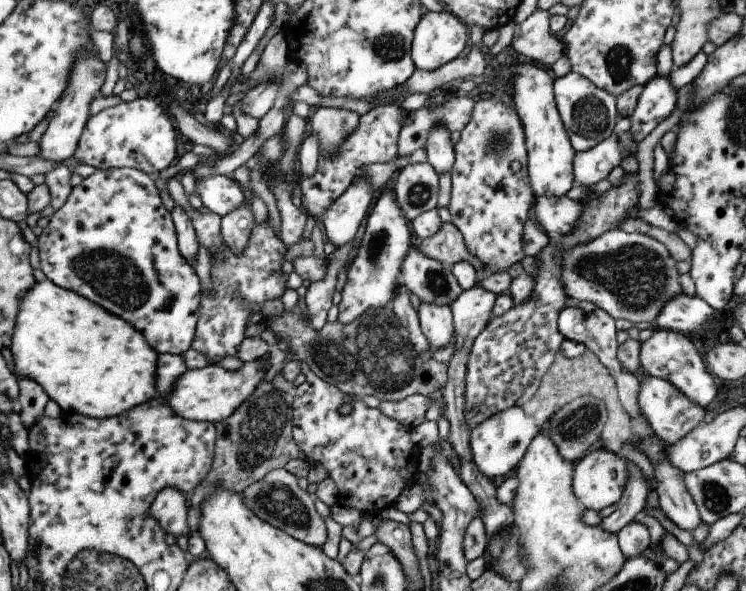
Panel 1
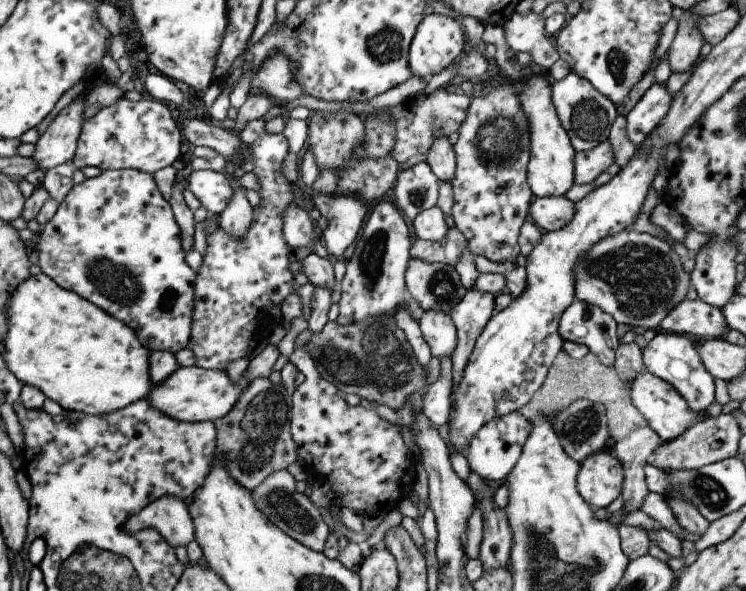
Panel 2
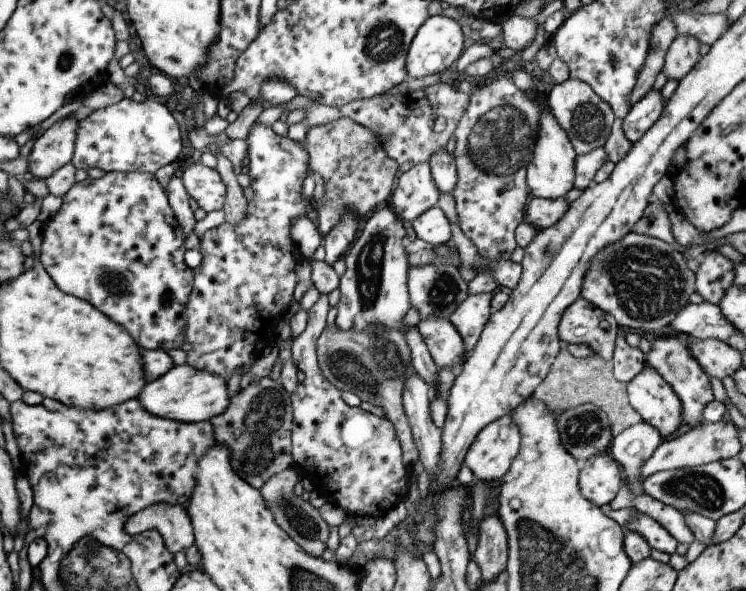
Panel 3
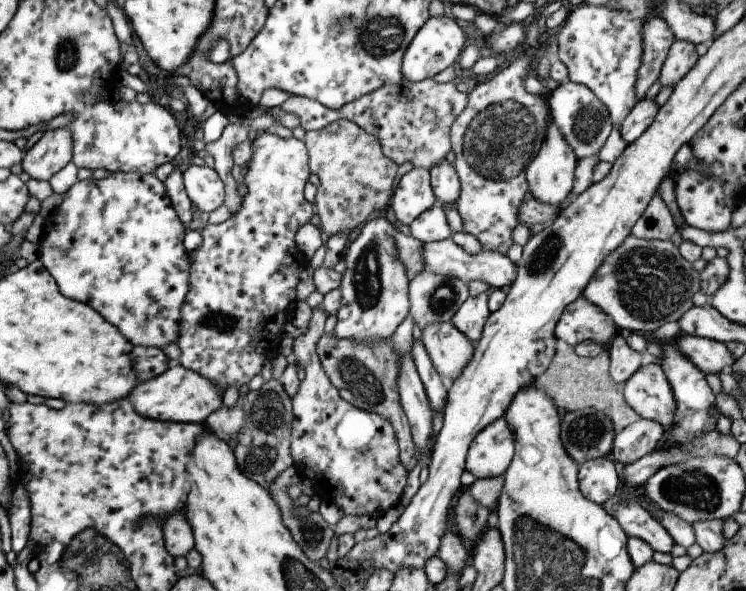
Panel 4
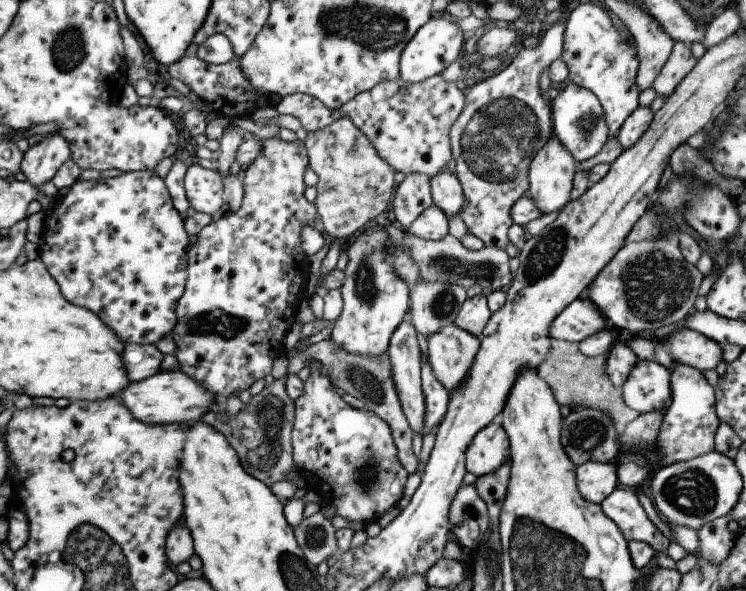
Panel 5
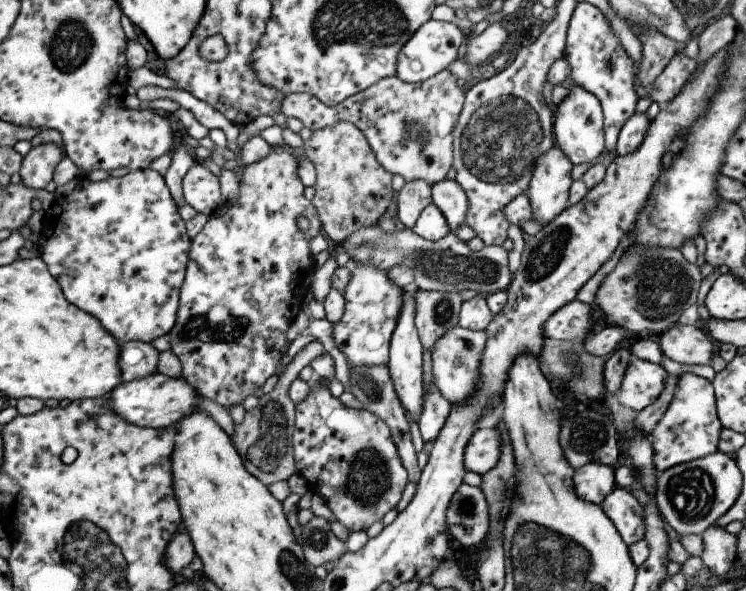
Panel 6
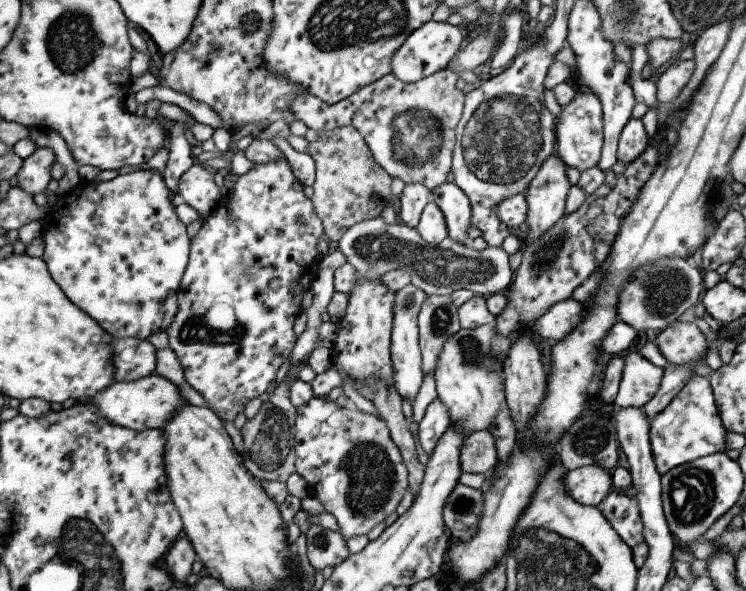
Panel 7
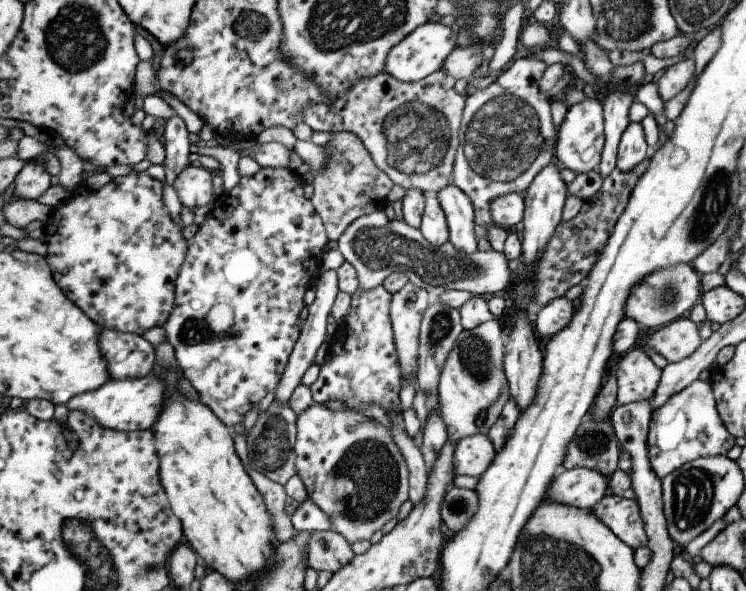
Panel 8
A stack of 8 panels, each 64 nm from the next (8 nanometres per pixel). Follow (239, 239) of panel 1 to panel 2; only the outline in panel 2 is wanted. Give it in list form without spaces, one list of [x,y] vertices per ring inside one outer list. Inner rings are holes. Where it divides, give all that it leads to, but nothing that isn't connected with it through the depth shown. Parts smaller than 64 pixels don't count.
[[[227,160],[226,167],[221,171],[221,174],[229,181],[233,196],[229,198],[229,202],[225,204],[225,208],[220,213],[218,226],[221,226],[233,240],[239,240],[243,238],[247,226],[251,224],[251,206],[245,198],[244,189],[238,180],[232,177]]]

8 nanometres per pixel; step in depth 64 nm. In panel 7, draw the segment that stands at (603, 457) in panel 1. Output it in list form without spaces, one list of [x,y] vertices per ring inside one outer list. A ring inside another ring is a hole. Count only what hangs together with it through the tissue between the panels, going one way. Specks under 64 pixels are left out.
[[[583,466],[561,476],[563,492],[583,506],[595,506],[613,490],[610,472],[599,466]]]

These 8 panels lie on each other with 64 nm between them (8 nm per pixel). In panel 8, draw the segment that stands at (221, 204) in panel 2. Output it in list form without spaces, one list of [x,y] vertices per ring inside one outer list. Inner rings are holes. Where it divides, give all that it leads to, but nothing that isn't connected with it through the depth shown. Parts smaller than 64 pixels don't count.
[[[199,166],[185,167],[172,184],[182,206],[197,208],[197,206],[212,207],[214,196],[211,187],[213,171]]]

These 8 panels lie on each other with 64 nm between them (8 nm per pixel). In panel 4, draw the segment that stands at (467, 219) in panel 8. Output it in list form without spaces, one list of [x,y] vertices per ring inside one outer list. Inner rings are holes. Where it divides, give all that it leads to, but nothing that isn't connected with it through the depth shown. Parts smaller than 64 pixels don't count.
[[[443,159],[435,166],[431,166],[429,173],[431,190],[433,190],[433,196],[439,206],[445,206],[445,204],[455,206],[455,202],[459,198],[460,185],[453,166]]]

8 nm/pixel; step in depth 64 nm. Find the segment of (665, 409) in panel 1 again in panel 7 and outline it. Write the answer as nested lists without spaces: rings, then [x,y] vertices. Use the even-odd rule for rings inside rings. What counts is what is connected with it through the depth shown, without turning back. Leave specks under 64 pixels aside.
[[[637,351],[626,352],[614,400],[619,408],[642,408],[659,388],[663,369],[645,360]]]

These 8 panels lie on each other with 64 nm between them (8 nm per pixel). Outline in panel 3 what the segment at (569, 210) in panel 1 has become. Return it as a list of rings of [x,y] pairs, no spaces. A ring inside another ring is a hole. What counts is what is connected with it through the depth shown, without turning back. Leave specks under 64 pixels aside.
[[[530,196],[526,203],[523,222],[536,230],[550,228],[553,224],[557,224],[557,220],[565,214],[567,208],[568,203],[564,198],[545,200]]]

